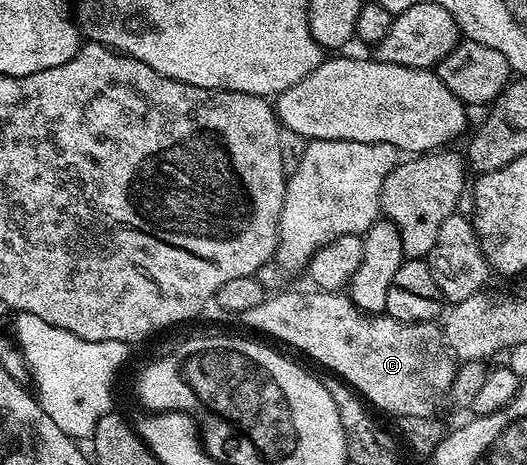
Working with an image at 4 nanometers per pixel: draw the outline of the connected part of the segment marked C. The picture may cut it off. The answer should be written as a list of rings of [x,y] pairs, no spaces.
[[[310,291],[311,293],[279,293],[276,297],[268,296],[257,307],[253,307],[253,311],[245,311],[241,314],[241,321],[247,325],[252,325],[259,333],[268,333],[271,337],[276,337],[279,341],[284,341],[287,345],[292,345],[295,349],[300,349],[307,357],[312,357],[319,365],[324,365],[324,370],[330,371],[339,378],[340,381],[346,383],[350,388],[354,389],[368,406],[380,409],[383,413],[392,413],[395,419],[409,416],[423,416],[430,418],[435,412],[435,400],[438,399],[439,393],[443,395],[450,394],[451,385],[455,381],[455,370],[457,368],[456,358],[450,349],[447,348],[447,341],[443,338],[442,328],[435,321],[402,321],[401,319],[393,319],[386,315],[372,315],[364,313],[351,302],[350,296],[346,292],[325,293],[322,291]]]

